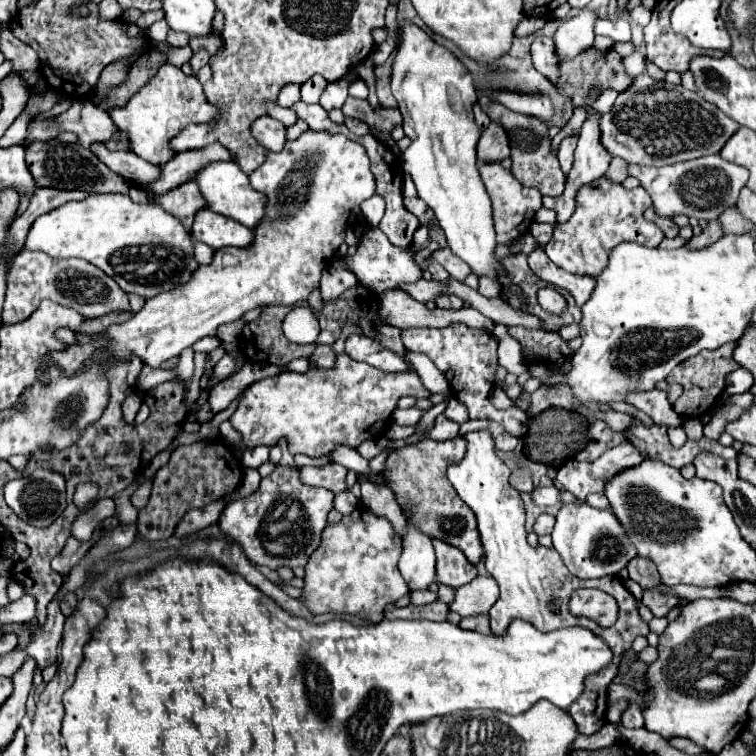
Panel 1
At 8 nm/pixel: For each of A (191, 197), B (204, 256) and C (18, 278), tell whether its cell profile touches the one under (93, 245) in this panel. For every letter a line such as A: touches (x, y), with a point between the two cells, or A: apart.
A: touches (171, 214)
B: touches (193, 254)
C: touches (83, 260)

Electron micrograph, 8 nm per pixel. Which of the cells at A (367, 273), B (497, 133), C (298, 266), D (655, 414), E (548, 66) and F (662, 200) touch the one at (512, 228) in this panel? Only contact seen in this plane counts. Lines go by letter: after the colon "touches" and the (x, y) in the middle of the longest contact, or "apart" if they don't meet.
A: apart
B: touches (489, 162)
C: apart
D: apart
E: apart
F: apart

